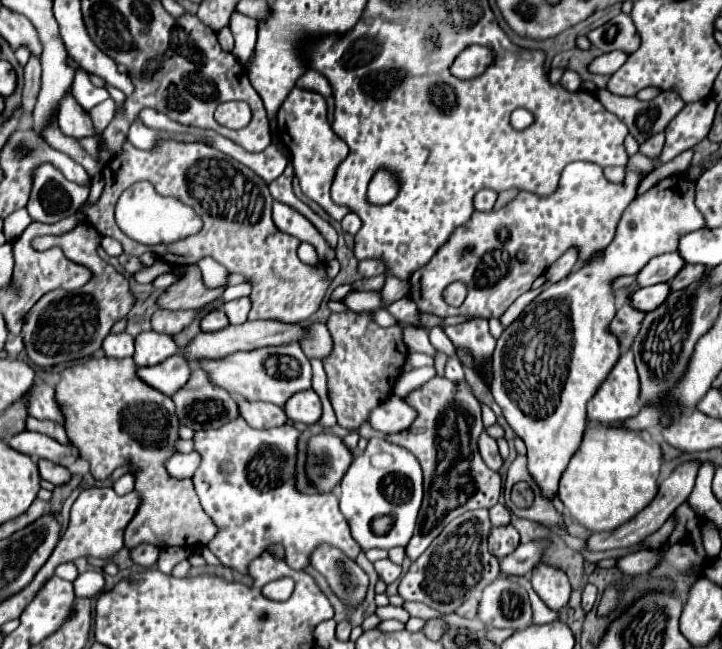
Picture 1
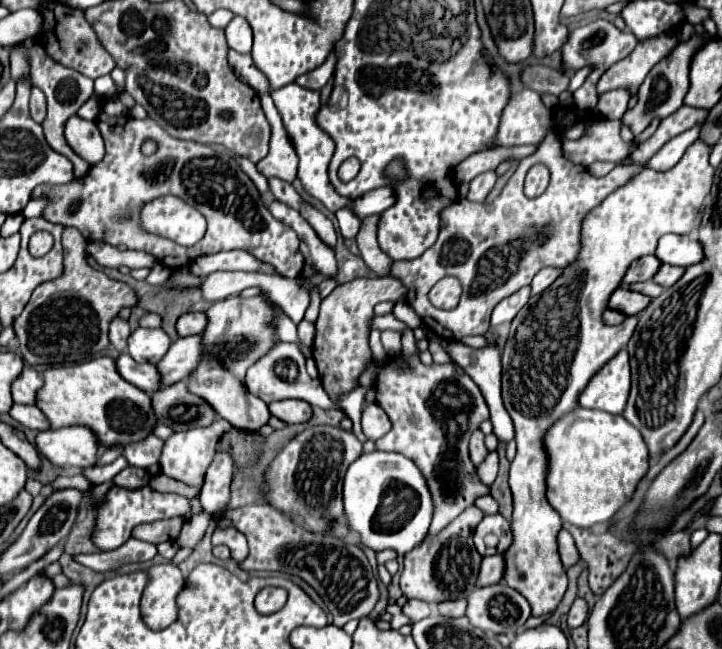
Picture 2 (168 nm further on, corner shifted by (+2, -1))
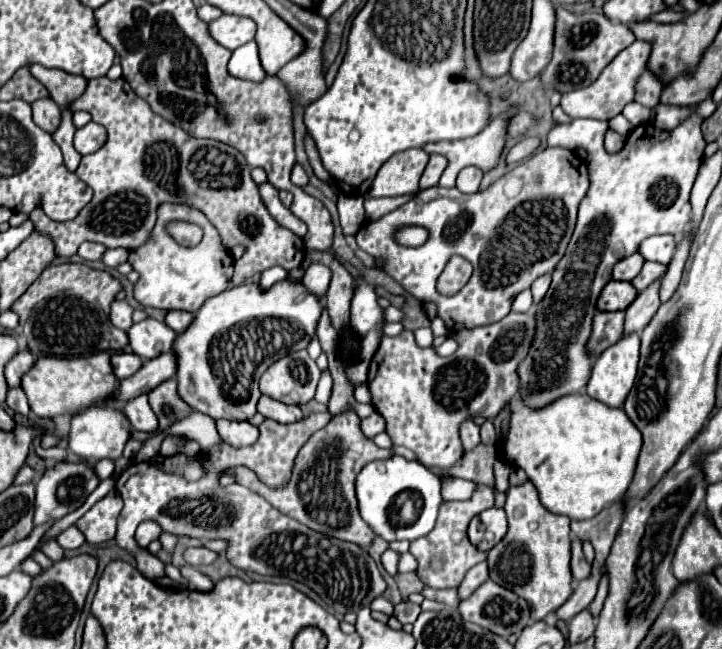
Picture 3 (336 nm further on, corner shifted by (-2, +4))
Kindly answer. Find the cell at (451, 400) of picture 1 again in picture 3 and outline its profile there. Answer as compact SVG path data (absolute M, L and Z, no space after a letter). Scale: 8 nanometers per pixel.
M510 312L508 316L504 316L502 320L494 322L494 324L488 324L488 326L480 326L480 328L474 328L474 330L460 330L460 332L454 332L452 338L456 338L460 342L460 348L448 356L448 358L442 358L434 352L434 348L420 348L416 342L414 342L414 332L410 330L404 330L402 334L394 336L394 338L388 338L384 336L382 342L380 342L380 348L376 350L372 362L370 362L370 370L368 370L368 388L372 392L372 406L384 416L386 420L386 434L390 436L392 444L394 446L404 446L408 450L412 450L418 458L418 462L422 462L426 468L452 468L464 454L464 448L462 448L462 440L458 436L458 426L468 420L468 418L476 418L480 414L486 414L486 418L494 418L504 404L508 404L512 400L512 396L518 392L518 374L516 374L516 366L518 362L526 356L528 352L528 346L532 342L532 336L534 336L534 314L514 314Z

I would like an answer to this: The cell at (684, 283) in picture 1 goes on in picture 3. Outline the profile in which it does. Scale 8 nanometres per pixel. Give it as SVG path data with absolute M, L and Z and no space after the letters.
M646 262L646 264L644 264L644 268L642 268L642 272L632 280L632 284L634 284L634 288L636 288L638 292L642 292L642 290L646 290L652 282L660 280L660 278L666 274L666 270L668 270L668 266L666 266L666 264Z

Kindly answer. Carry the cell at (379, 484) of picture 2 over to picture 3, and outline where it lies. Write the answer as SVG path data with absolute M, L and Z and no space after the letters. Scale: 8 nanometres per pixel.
M392 456L368 462L356 476L356 498L362 520L386 542L416 540L426 536L436 522L442 504L440 478L416 460Z

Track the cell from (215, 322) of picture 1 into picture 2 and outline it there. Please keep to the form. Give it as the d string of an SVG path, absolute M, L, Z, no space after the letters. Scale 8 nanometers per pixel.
M184 313L176 321L176 333L178 337L188 337L188 335L198 335L206 327L206 317L204 313Z

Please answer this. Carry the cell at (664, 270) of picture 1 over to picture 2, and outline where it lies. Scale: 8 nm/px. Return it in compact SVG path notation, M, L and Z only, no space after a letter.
M646 255L646 257L636 259L628 267L626 275L622 277L622 285L632 285L636 281L648 281L648 279L652 279L654 273L658 271L658 265L660 265L660 261L654 255Z

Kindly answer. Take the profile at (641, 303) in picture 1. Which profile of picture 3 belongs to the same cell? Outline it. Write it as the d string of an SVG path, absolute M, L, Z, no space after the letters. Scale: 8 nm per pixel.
M610 280L598 298L598 308L608 310L608 312L626 310L634 302L636 296L638 296L638 290L630 282Z

